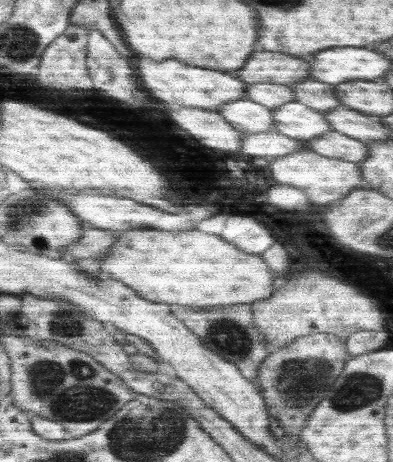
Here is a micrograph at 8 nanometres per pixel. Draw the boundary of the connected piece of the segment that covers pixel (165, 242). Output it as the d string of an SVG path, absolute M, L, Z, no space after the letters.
M130 229L126 230L126 233L122 233L118 237L118 241L114 243L114 247L109 250L109 252L100 260L100 270L104 273L109 273L112 275L114 280L119 280L121 283L126 284L128 287L131 287L140 297L149 299L150 301L161 303L161 304L180 304L190 307L197 308L207 308L212 306L221 306L221 305L236 305L236 304L251 304L253 301L258 301L258 299L264 299L264 297L270 297L272 291L276 287L277 279L274 279L276 275L270 273L268 265L262 261L260 255L248 255L245 251L242 251L233 244L228 243L228 241L222 239L215 234L210 234L208 232L200 232L199 230L194 231L160 231L160 229Z

